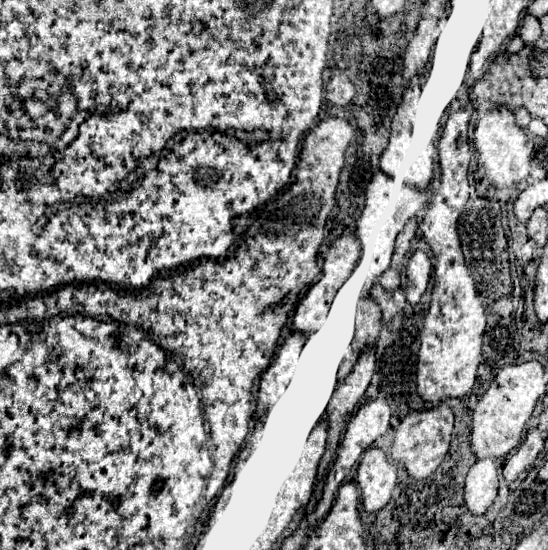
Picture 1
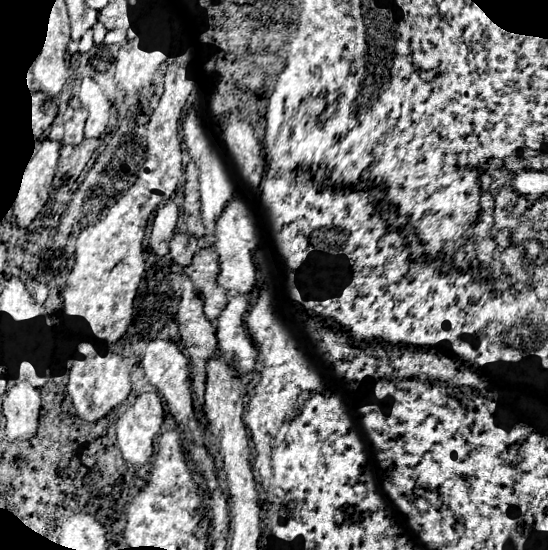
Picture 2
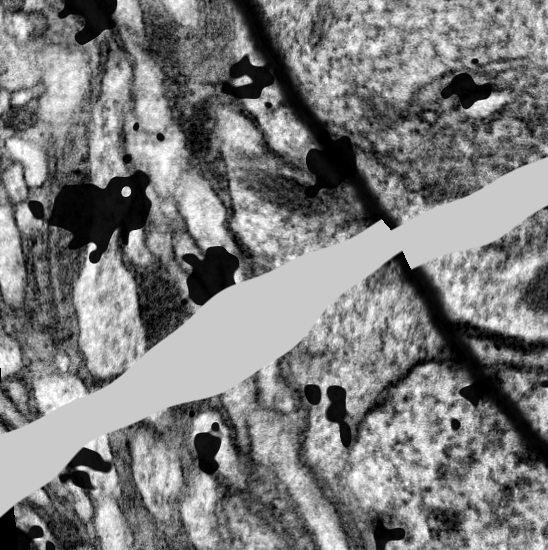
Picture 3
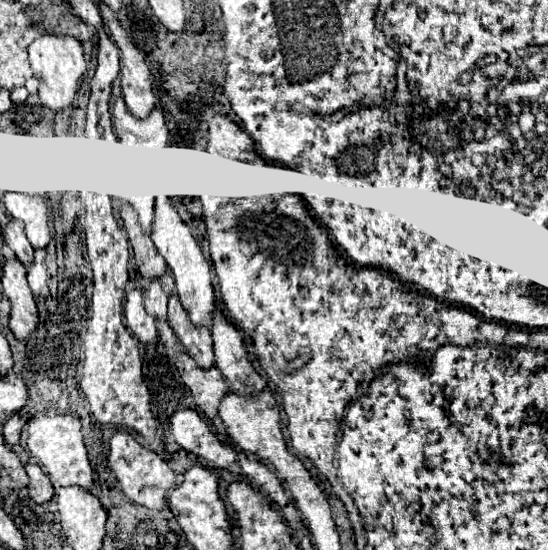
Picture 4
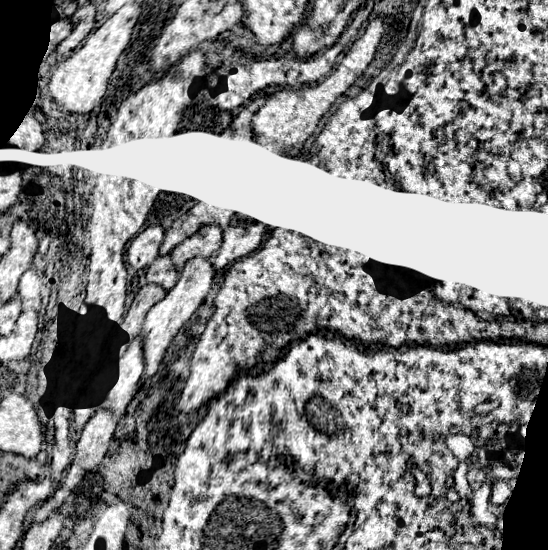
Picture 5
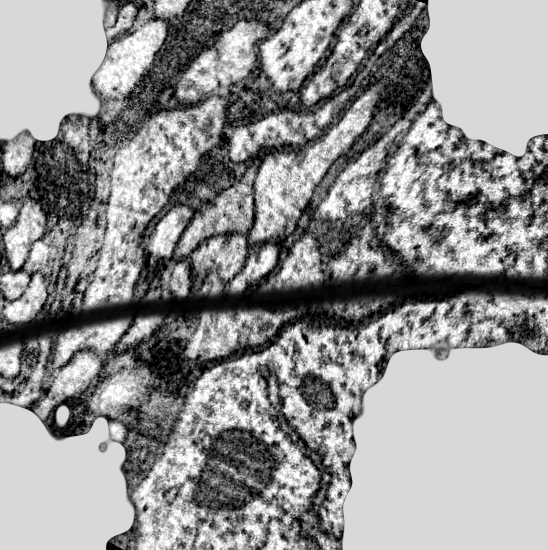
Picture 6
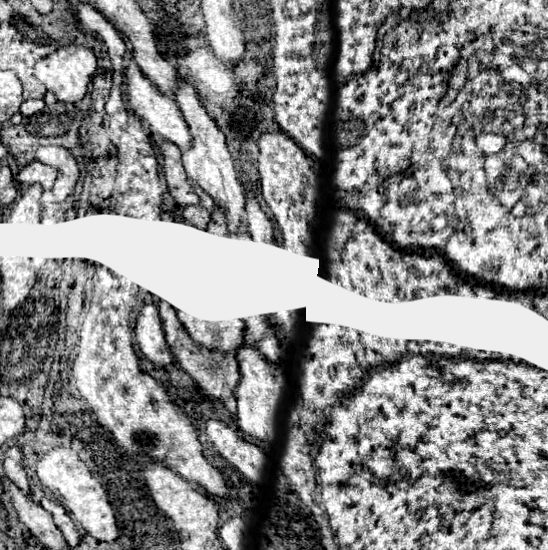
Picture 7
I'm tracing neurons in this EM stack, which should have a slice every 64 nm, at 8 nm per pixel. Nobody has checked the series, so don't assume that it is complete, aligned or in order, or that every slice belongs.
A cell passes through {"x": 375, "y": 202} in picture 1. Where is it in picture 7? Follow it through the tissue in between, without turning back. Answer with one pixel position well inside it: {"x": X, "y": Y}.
{"x": 159, "y": 110}

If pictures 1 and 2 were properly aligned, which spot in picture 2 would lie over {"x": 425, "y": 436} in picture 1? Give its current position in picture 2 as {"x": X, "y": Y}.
{"x": 97, "y": 371}

